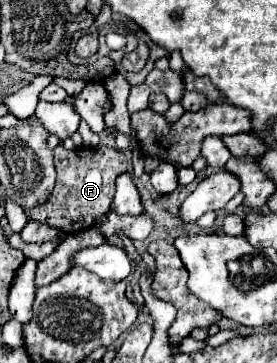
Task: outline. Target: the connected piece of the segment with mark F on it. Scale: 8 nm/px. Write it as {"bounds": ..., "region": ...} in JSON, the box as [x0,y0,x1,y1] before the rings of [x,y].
{"bounds":[26,143,126,233],"region":[[[60,143],[54,149],[54,165],[58,171],[56,187],[44,205],[26,209],[30,221],[46,223],[50,227],[62,229],[66,233],[82,231],[94,227],[106,213],[112,209],[114,199],[114,181],[118,175],[126,173],[126,155],[112,147],[94,147],[94,149],[64,149]]]}

